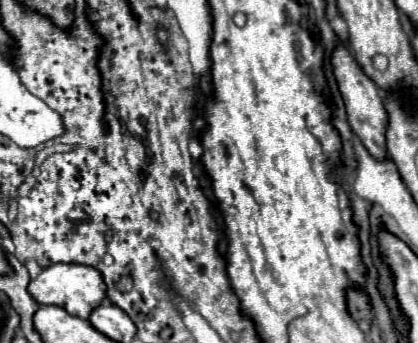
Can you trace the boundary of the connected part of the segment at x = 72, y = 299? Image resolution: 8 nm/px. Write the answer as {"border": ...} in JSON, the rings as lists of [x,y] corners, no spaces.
{"border":[[[53,264],[53,266],[47,266],[35,280],[31,280],[29,292],[39,304],[61,306],[77,318],[89,318],[93,308],[97,308],[107,296],[105,294],[107,288],[103,284],[103,274],[97,268],[85,266],[85,264]]]}

